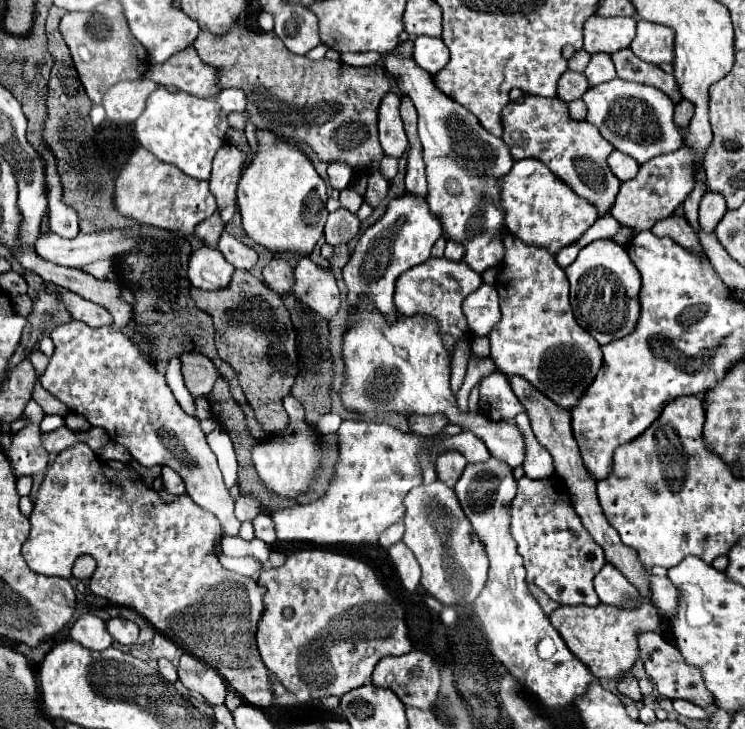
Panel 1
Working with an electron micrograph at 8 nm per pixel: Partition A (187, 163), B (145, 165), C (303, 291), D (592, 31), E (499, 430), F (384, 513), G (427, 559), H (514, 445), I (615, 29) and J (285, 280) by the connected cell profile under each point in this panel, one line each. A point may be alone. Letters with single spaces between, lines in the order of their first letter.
A
B
C
D I
E H
F
G
J

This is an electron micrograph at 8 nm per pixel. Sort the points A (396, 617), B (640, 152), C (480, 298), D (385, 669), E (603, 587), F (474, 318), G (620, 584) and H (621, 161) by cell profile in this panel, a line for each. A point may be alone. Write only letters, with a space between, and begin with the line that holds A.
A
B
C F
D
E G
H

